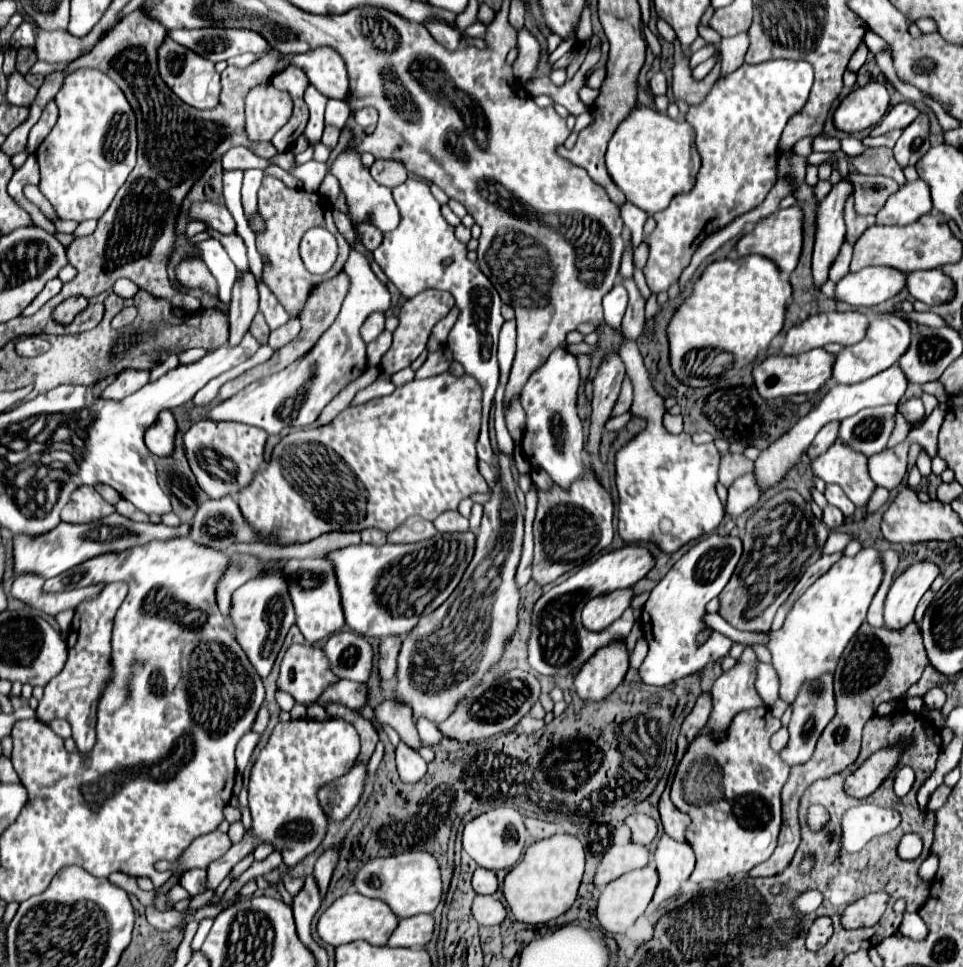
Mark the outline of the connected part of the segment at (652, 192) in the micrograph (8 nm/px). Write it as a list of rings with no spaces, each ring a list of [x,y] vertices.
[[[636,108],[614,132],[606,152],[606,168],[628,202],[648,214],[656,214],[664,210],[676,194],[688,194],[694,188],[694,178],[701,165],[700,155],[692,148],[694,138],[692,126],[684,120],[672,120],[662,112]]]

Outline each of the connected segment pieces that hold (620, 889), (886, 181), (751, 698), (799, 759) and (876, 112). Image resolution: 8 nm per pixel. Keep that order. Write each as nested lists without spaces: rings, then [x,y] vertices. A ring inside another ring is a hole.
[[[652,864],[646,868],[640,868],[640,870],[632,870],[620,878],[616,878],[614,882],[610,882],[602,890],[600,900],[598,900],[598,908],[596,908],[596,916],[602,924],[602,928],[612,934],[624,934],[646,912],[656,886],[658,886],[658,870]]]
[[[848,174],[848,182],[854,190],[856,214],[876,214],[884,208],[890,194],[898,192],[898,184],[886,176],[864,176]]]
[[[744,648],[744,654],[740,656],[740,664],[734,668],[734,670],[728,670],[724,672],[716,684],[712,686],[712,712],[710,712],[710,718],[708,718],[708,730],[710,730],[710,738],[714,738],[716,742],[720,742],[726,734],[728,734],[728,728],[732,724],[732,718],[742,712],[742,710],[750,710],[750,708],[758,708],[758,706],[764,706],[764,702],[760,700],[760,696],[756,694],[754,690],[754,680],[756,680],[756,672],[754,672],[754,662],[756,662],[756,656],[750,648]]]
[[[824,674],[824,678],[818,678],[816,682],[808,682],[808,686],[804,686],[804,690],[798,694],[792,708],[794,708],[794,712],[792,712],[792,720],[788,724],[790,740],[788,740],[786,748],[780,752],[780,758],[788,766],[798,766],[798,764],[808,762],[808,758],[812,758],[812,754],[816,750],[816,744],[818,744],[818,738],[824,732],[824,726],[828,726],[828,722],[836,714],[832,676]]]
[[[870,82],[860,86],[856,92],[850,92],[834,110],[834,128],[848,134],[862,132],[878,124],[888,110],[888,102],[888,90],[882,84]]]

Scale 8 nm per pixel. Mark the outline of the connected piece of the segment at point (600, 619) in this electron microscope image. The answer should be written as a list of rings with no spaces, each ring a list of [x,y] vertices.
[[[632,588],[614,590],[614,592],[592,598],[582,610],[582,624],[592,632],[600,632],[608,628],[612,622],[616,622],[624,614],[624,610],[630,608],[632,598],[634,598]]]

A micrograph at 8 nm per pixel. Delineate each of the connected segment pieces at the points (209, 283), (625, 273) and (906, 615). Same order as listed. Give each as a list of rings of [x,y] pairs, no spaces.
[[[194,260],[194,262],[184,262],[176,268],[176,274],[178,274],[178,280],[184,284],[184,286],[202,286],[206,292],[210,292],[212,296],[218,294],[218,286],[216,286],[216,280],[214,276],[210,274],[210,270],[206,268],[204,262],[200,260]]]
[[[626,238],[626,250],[624,250],[624,258],[622,258],[622,266],[620,266],[620,278],[632,278],[634,274],[634,264],[632,264],[632,248],[630,248],[630,240]]]
[[[920,560],[908,566],[892,584],[884,602],[884,620],[892,630],[900,630],[912,622],[916,604],[940,574],[932,560]]]

